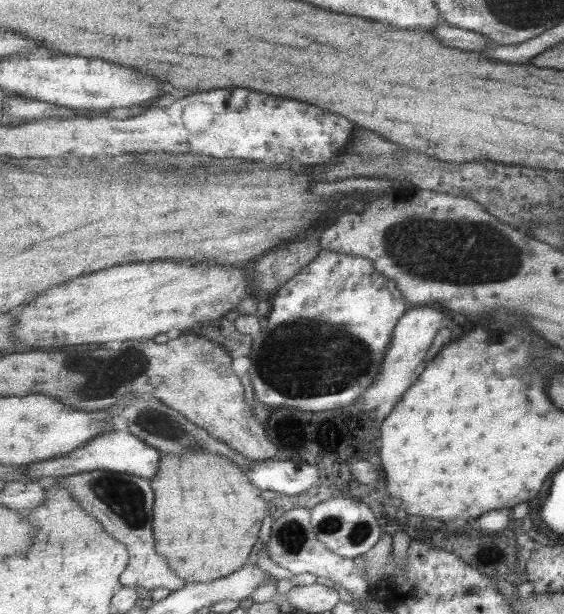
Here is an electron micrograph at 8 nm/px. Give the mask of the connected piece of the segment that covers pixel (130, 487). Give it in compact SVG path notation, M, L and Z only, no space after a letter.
M110 470L82 472L76 475L41 480L45 484L60 484L68 488L75 498L130 552L129 565L121 575L122 586L145 589L152 593L159 587L172 591L182 589L187 583L172 569L167 557L157 551L154 523L154 499L151 482L143 477Z

